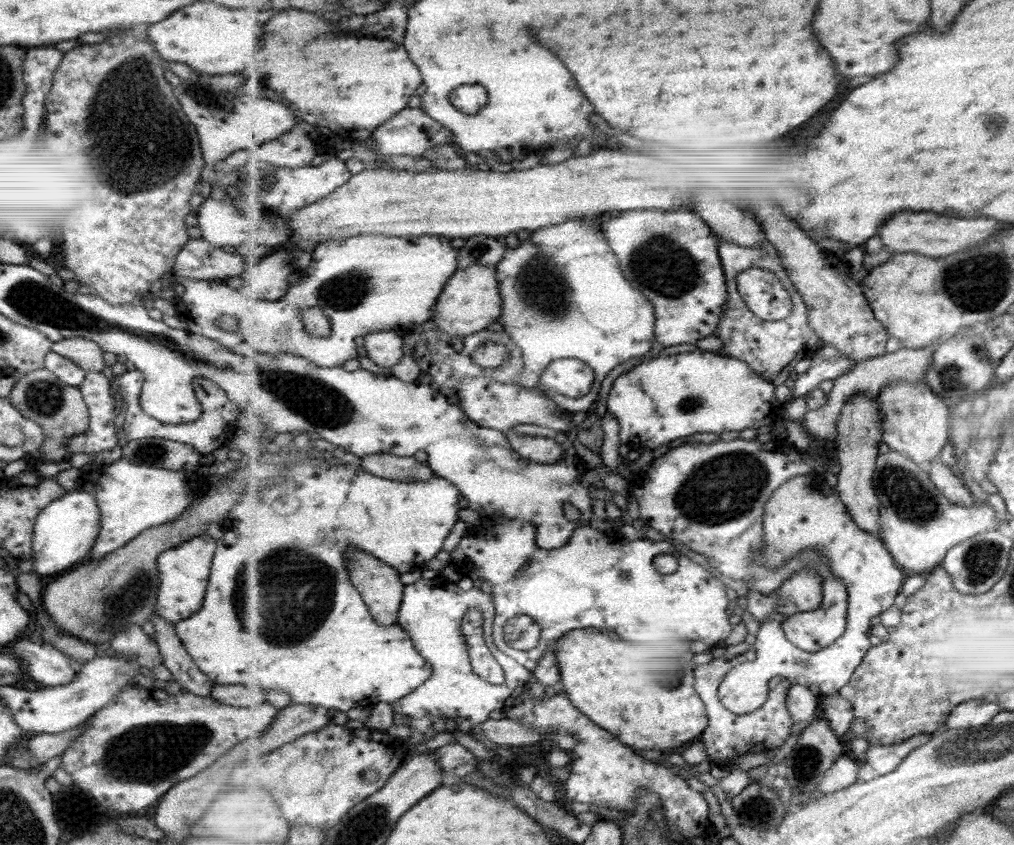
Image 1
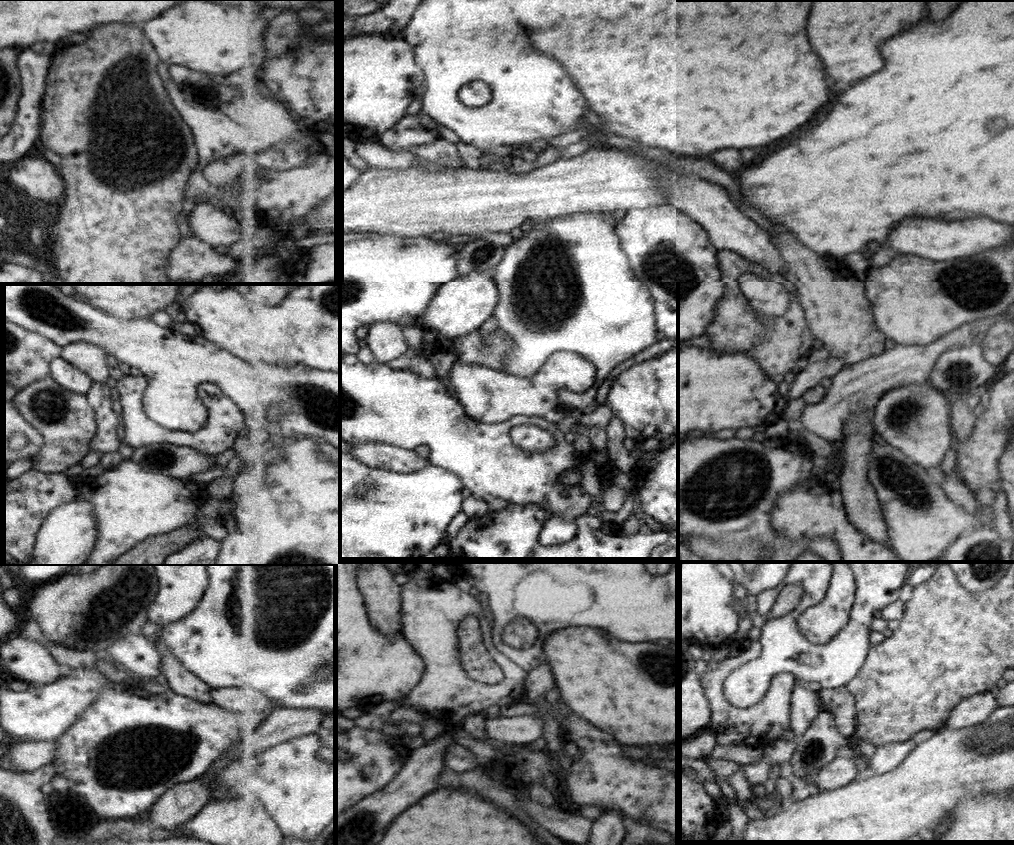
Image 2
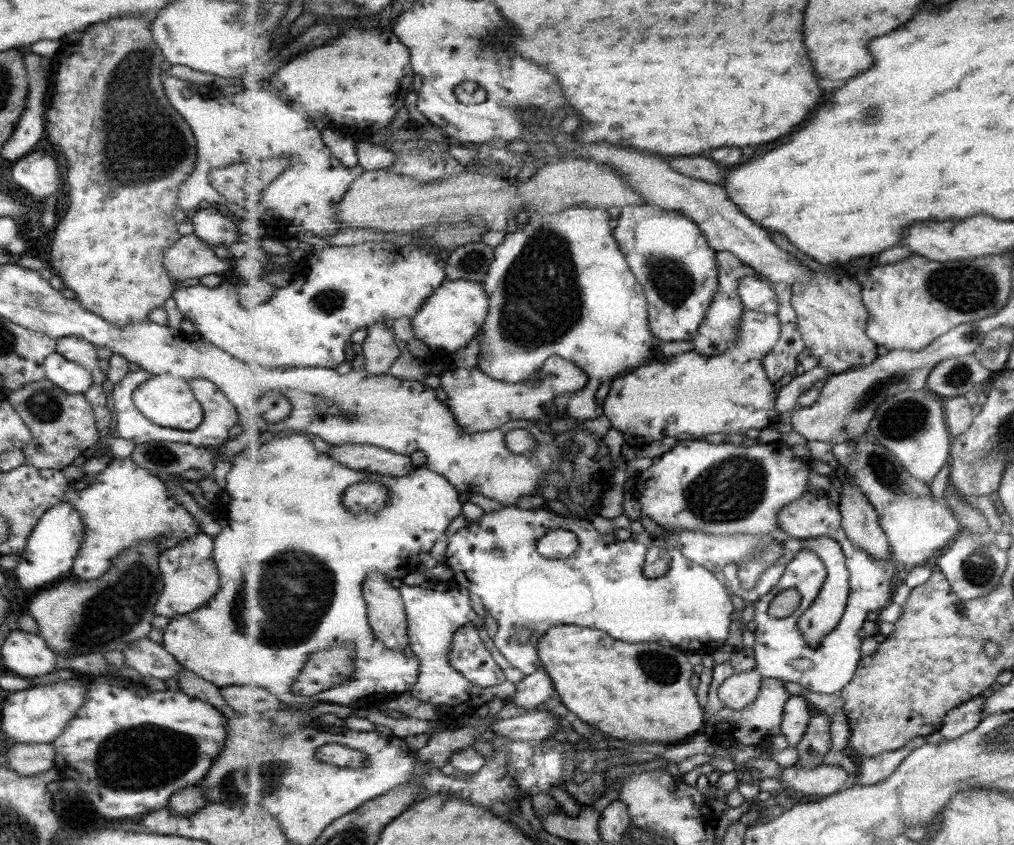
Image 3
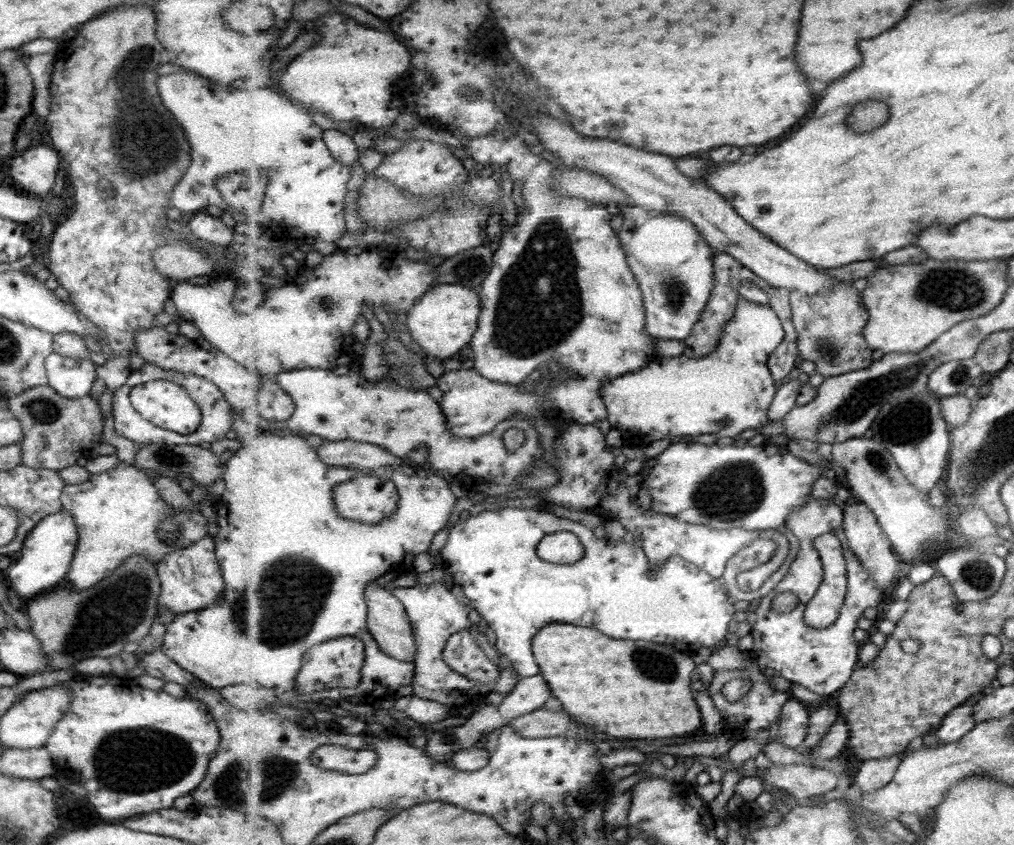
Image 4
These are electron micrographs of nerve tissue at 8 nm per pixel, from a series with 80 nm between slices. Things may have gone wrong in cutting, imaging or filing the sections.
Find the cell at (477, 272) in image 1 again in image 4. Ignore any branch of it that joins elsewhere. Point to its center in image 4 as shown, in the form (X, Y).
(443, 323)

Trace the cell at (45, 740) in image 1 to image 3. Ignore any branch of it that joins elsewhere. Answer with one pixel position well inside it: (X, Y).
(26, 760)

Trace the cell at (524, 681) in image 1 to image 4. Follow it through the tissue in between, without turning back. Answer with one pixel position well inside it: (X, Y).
(437, 615)

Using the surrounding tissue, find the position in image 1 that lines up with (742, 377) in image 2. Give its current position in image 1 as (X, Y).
(739, 380)

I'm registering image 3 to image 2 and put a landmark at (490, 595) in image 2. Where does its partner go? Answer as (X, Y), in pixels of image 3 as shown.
(492, 596)

